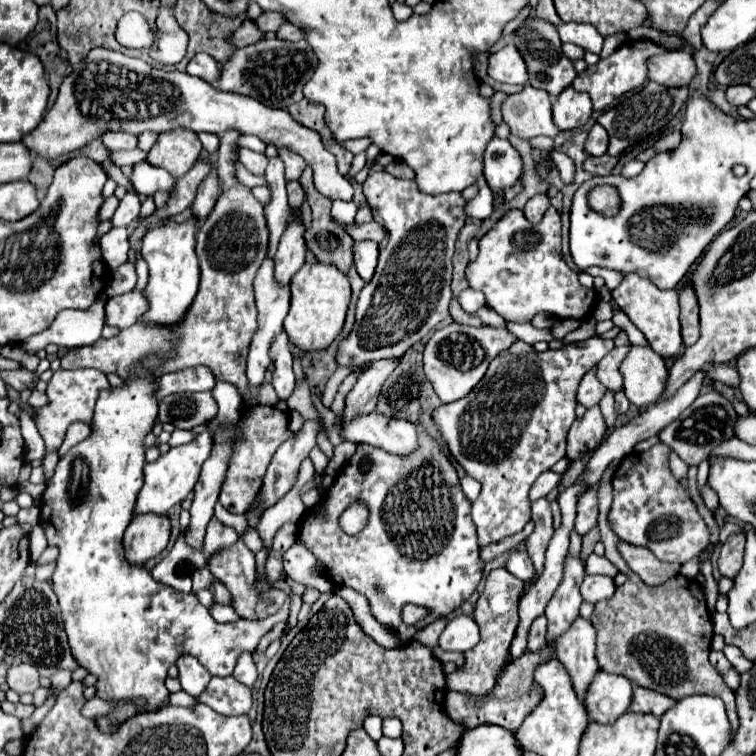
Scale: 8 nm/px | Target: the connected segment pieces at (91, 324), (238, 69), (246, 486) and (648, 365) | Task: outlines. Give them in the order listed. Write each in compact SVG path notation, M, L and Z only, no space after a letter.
M104 290L98 294L96 304L88 310L62 310L52 326L20 344L26 354L36 354L46 344L56 344L60 348L80 348L94 344L104 328L104 304L108 296Z
M264 12L256 22L252 18L244 20L244 24L234 32L234 38L232 38L234 44L240 48L222 66L222 76L218 82L220 90L250 96L270 108L288 108L290 104L300 102L304 98L302 88L312 78L312 70L318 66L318 58L310 50L308 42L306 40L288 42L280 38L260 40L264 38L264 32L276 32L282 24L286 24L286 20L280 12Z
M256 406L248 414L242 430L244 430L244 440L240 444L236 444L236 450L230 460L230 468L228 468L228 474L222 484L222 492L220 492L220 504L232 514L244 514L244 510L256 498L256 494L262 486L264 470L268 468L272 454L278 450L278 446L284 440L294 436L288 428L286 412L280 408L274 408L274 406Z
M630 346L628 356L620 364L624 376L626 398L634 406L652 404L662 392L668 378L664 360L648 346Z

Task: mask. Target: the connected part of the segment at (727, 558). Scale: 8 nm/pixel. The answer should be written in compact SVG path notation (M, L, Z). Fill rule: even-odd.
M744 532L732 534L722 546L720 546L720 556L718 556L718 568L720 574L726 578L734 578L742 564L744 564L744 546L746 546L746 536Z

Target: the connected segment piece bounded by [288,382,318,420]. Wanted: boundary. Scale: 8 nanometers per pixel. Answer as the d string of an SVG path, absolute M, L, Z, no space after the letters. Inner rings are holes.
M308 382L296 384L296 390L294 390L294 394L290 396L288 406L290 406L292 410L298 410L298 412L302 414L302 418L318 420L318 412L316 412L316 408L314 408L312 392L310 392L310 388L308 388Z

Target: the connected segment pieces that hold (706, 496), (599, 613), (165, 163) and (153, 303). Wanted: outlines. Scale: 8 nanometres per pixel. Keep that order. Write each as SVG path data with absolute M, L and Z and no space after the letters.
M707 483L704 487L702 498L706 507L715 514L715 517L717 517L719 515L716 512L717 508L719 507L718 497L714 490L712 490Z
M604 472L602 486L598 490L600 504L600 534L606 548L606 558L622 572L628 574L628 582L616 588L616 594L608 600L596 602L592 614L592 626L596 628L596 660L602 670L622 674L638 686L662 692L674 700L688 694L710 694L722 698L733 734L738 728L735 695L724 684L718 670L710 664L710 642L712 642L712 616L708 612L702 586L694 578L682 574L670 578L660 586L646 586L640 582L628 564L616 552L618 538L610 530L606 514L612 504L612 472Z
M170 130L160 134L154 148L148 152L148 162L160 166L172 174L172 178L184 176L202 154L198 134L190 130Z
M190 218L184 224L170 222L164 228L152 230L142 238L142 256L150 268L150 278L144 288L148 310L144 312L144 316L140 316L142 324L158 324L164 328L172 328L184 322L198 294L198 280L200 280L198 258L194 254L196 232L198 232L196 220Z

